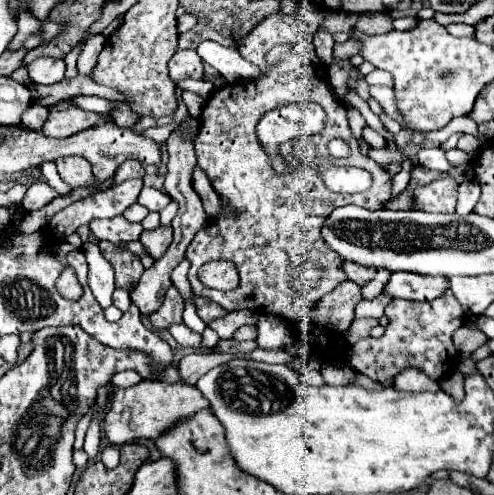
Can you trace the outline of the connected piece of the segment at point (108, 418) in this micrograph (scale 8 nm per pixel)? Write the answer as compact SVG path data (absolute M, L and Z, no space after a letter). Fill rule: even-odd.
M141 381L133 387L117 387L111 383L111 407L103 417L105 439L111 445L123 445L133 439L155 439L171 425L183 417L191 417L195 411L209 407L207 399L201 397L201 391L183 383L165 383L165 381Z

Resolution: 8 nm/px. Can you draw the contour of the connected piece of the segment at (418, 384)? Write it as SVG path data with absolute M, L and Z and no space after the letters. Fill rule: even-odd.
M405 369L403 373L399 373L399 377L391 383L391 389L397 391L409 391L409 393L421 393L421 391L439 391L439 383L429 379L425 373L421 373L419 369Z

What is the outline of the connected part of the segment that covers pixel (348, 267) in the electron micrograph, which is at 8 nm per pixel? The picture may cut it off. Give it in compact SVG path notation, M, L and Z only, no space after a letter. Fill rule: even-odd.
M345 261L345 263L341 265L341 269L343 269L343 273L347 275L347 279L355 281L355 283L361 285L361 287L363 287L367 281L371 281L371 279L375 277L375 273L377 273L375 267L363 267L363 265L349 263L349 261Z

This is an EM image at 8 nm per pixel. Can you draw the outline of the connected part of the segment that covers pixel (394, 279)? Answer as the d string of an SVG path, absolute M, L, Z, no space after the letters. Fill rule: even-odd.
M391 273L389 283L383 289L383 295L391 299L411 299L411 301L431 301L439 297L449 287L445 277L427 277L419 273Z

